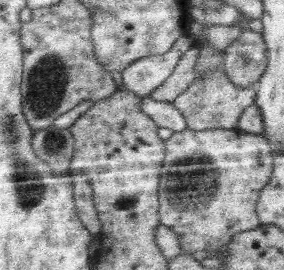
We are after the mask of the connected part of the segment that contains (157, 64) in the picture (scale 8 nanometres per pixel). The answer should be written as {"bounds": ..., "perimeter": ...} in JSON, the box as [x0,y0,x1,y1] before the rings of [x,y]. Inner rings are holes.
{"bounds":[122,33,194,95],"perimeter":[[[187,33],[169,52],[138,59],[122,70],[123,88],[135,94],[148,95],[161,86],[173,72],[181,54],[194,46],[194,38]]]}

